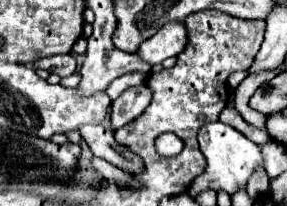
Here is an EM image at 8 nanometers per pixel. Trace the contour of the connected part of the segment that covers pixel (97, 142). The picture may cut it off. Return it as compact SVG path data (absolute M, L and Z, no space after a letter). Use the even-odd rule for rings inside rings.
M81 125L79 133L83 141L89 145L93 155L103 157L105 161L113 163L115 167L129 171L129 173L141 173L143 163L141 157L135 157L131 151L125 151L125 147L117 147L113 139L113 131L109 131L103 125Z

